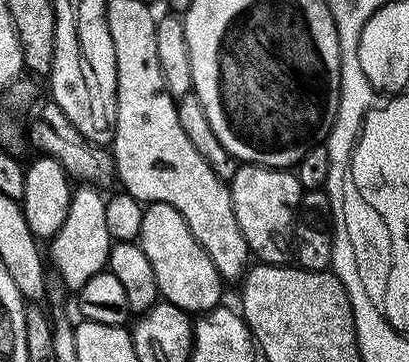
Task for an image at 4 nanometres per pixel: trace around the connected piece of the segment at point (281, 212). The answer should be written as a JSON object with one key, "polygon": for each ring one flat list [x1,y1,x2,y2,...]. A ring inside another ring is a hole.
{"polygon":[[243,163,236,168,229,188,233,215,237,215,237,227,241,227,241,235,245,235,252,258,264,265,288,264,293,257,293,230,305,192,298,177,286,169]]}

